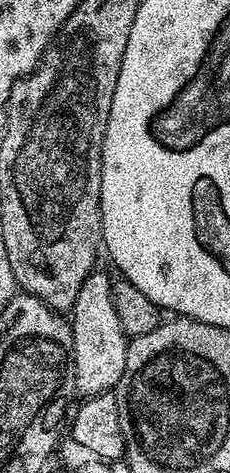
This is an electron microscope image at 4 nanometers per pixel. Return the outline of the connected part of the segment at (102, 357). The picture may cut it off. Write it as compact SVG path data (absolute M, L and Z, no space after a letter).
M93 272L86 276L70 311L72 324L72 376L81 395L107 394L115 391L122 372L126 368L126 352L130 341L122 324L118 324L118 312L114 312L112 278Z

